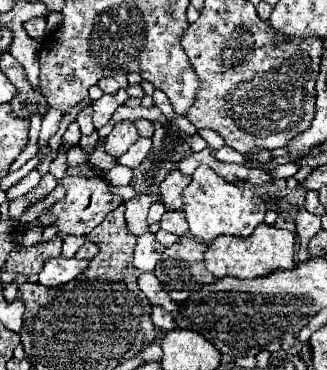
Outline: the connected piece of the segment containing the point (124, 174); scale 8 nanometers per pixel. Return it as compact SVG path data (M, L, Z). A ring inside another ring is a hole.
M116 163L110 171L104 173L104 177L106 177L112 185L130 185L132 179L134 179L134 171L128 169L128 167L124 167L124 165L120 165L120 163Z

